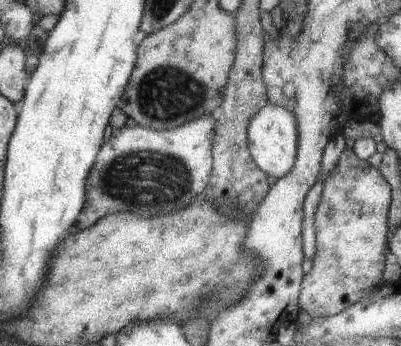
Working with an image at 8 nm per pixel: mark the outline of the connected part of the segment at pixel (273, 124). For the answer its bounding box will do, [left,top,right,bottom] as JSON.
[248,102,300,179]

